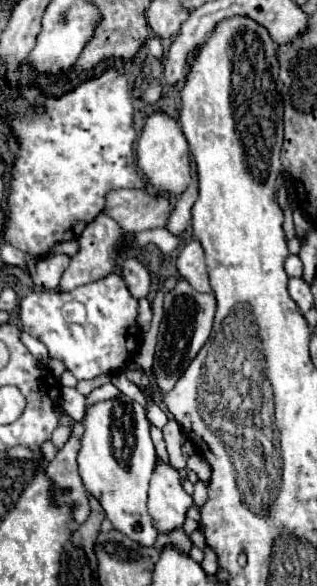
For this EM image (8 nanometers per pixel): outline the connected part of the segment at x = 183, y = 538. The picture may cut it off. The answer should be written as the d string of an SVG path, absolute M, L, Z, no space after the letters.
M177 530L177 534L161 534L155 542L155 548L161 550L161 546L165 546L165 542L173 542L173 546L183 550L185 554L191 552L191 548L193 548L193 542L185 530Z

